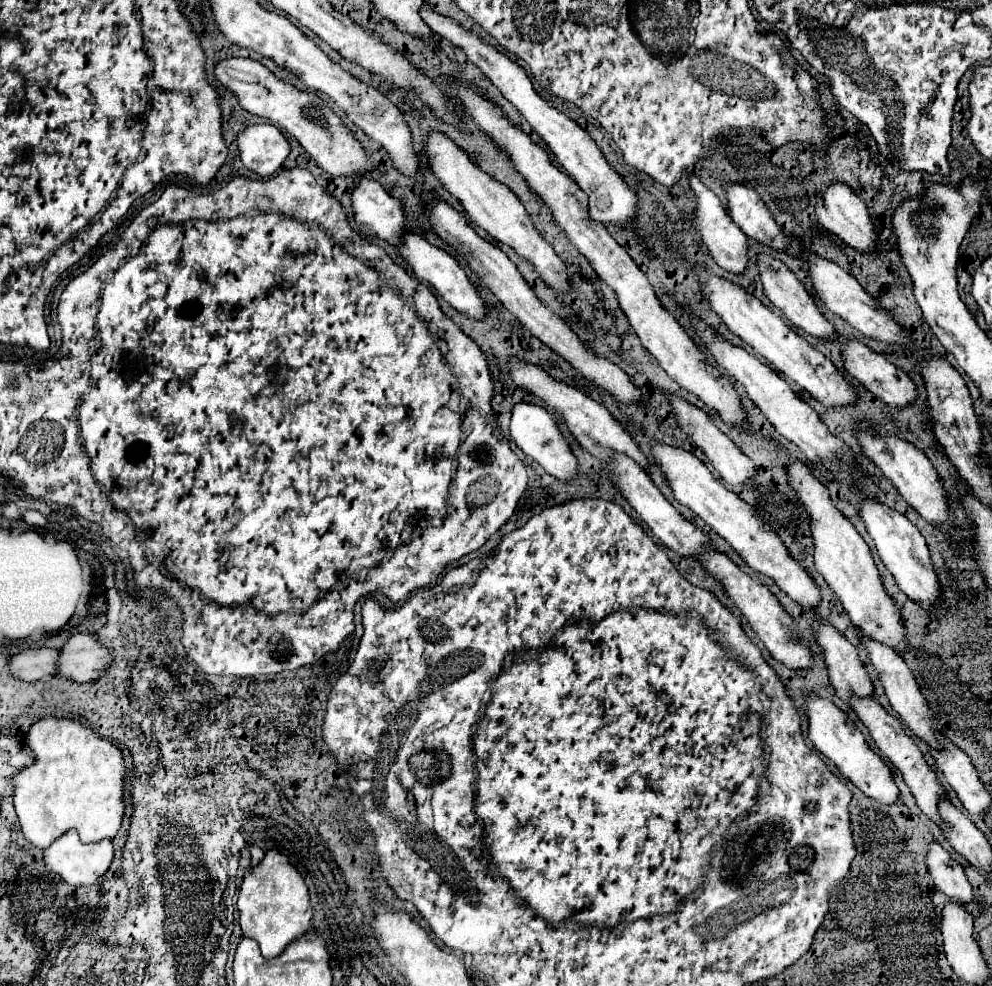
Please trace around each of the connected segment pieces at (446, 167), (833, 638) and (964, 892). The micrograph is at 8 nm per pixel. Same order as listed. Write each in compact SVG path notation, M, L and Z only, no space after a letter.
M430 133L428 137L428 159L432 165L432 171L442 181L442 185L464 205L470 219L482 227L488 235L492 235L496 241L512 247L520 257L528 259L534 265L534 271L544 281L546 287L554 289L556 293L568 293L568 271L566 263L556 255L556 251L550 247L546 239L534 229L524 205L520 199L502 183L492 179L488 173L484 173L478 165L470 161L466 153L462 153L460 147L456 147L454 141L450 141L444 133Z
M816 621L816 629L820 631L818 643L824 651L836 695L846 705L850 705L854 697L874 697L874 685L866 673L864 663L858 657L858 649L830 625L822 625L820 621Z
M932 843L930 851L926 855L926 863L932 875L934 885L948 895L950 899L956 899L958 903L972 903L974 893L972 885L966 879L964 867L940 847L940 843Z

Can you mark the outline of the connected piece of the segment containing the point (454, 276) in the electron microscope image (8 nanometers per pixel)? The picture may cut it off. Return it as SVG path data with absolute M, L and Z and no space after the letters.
M408 233L408 235L404 237L404 245L400 245L398 251L400 251L400 255L410 263L412 271L416 273L416 277L422 279L424 283L432 285L458 313L468 315L468 317L478 319L478 321L486 317L486 311L488 311L486 301L480 297L476 285L466 277L466 273L464 273L464 269L460 267L460 263L458 263L452 255L448 255L444 249L428 243L424 237L420 237L420 235L416 235L416 233Z

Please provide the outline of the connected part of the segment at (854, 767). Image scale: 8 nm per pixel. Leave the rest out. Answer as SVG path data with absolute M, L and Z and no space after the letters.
M808 695L806 697L806 705L808 705L808 719L810 719L810 727L808 727L808 737L814 743L814 747L826 755L844 777L848 777L864 795L886 803L886 805L894 805L900 801L900 791L892 779L892 771L888 769L888 765L868 747L864 735L856 729L856 725L850 721L850 717L838 709L832 701L816 697L816 695Z

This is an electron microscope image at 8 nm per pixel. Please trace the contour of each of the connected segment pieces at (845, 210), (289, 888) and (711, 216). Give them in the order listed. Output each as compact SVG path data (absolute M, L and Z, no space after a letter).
M832 183L826 189L826 193L820 195L816 215L818 215L824 229L838 235L852 249L856 249L860 253L876 253L878 233L876 233L876 227L874 227L870 215L868 215L868 209L866 209L864 201L858 195L854 195L854 191L850 187L846 187L844 183Z
M276 849L266 851L264 859L258 865L246 869L236 905L244 937L256 939L266 959L278 957L288 943L292 943L310 929L312 905L308 887L298 869L290 865L290 861Z
M692 175L690 177L690 187L696 195L696 201L698 201L698 209L696 213L690 215L690 221L692 225L696 227L696 233L700 235L702 243L706 245L706 249L710 251L710 255L714 257L714 261L726 269L728 273L740 277L746 273L746 267L748 267L748 237L744 235L744 231L730 219L726 207L722 205L722 201L708 189L702 185L702 181Z

